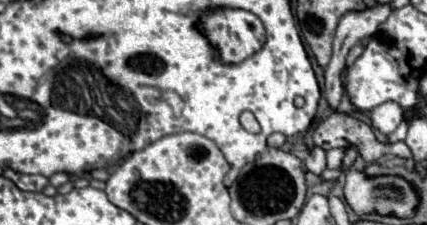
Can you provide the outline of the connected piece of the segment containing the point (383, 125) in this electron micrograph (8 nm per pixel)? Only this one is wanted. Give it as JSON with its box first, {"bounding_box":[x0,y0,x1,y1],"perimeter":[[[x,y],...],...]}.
{"bounding_box":[371,102,403,134],"perimeter":[[[387,102],[371,110],[371,126],[383,134],[393,132],[401,124],[401,120],[403,120],[403,108],[399,108],[399,104],[395,102]]]}

